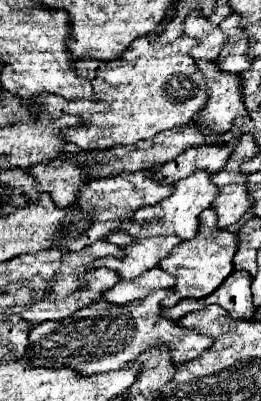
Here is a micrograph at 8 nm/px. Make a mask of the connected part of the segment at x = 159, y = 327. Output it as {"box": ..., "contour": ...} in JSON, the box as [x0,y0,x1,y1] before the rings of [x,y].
{"box":[25,290,211,376],"contour":[[[155,290],[147,298],[133,300],[123,306],[93,302],[71,314],[67,320],[33,326],[29,332],[29,348],[25,358],[31,366],[71,368],[81,376],[119,370],[155,346],[167,346],[175,366],[195,360],[211,346],[211,338],[199,336],[199,332],[191,332],[189,328],[179,328],[173,320],[163,320],[161,300],[169,294],[173,294],[173,290]]]}

